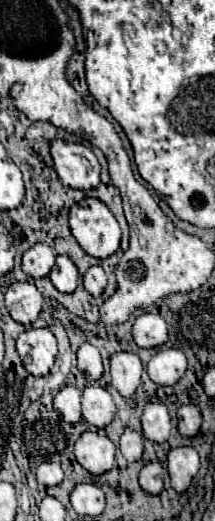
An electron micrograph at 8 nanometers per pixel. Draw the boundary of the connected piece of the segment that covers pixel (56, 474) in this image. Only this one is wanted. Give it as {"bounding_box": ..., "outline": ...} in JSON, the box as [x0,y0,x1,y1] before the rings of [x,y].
{"bounding_box":[36,462,64,486],"outline":[[[44,462],[38,466],[36,470],[36,478],[38,478],[38,484],[40,486],[58,486],[64,478],[62,474],[62,468],[60,464],[54,464],[54,462]]]}

